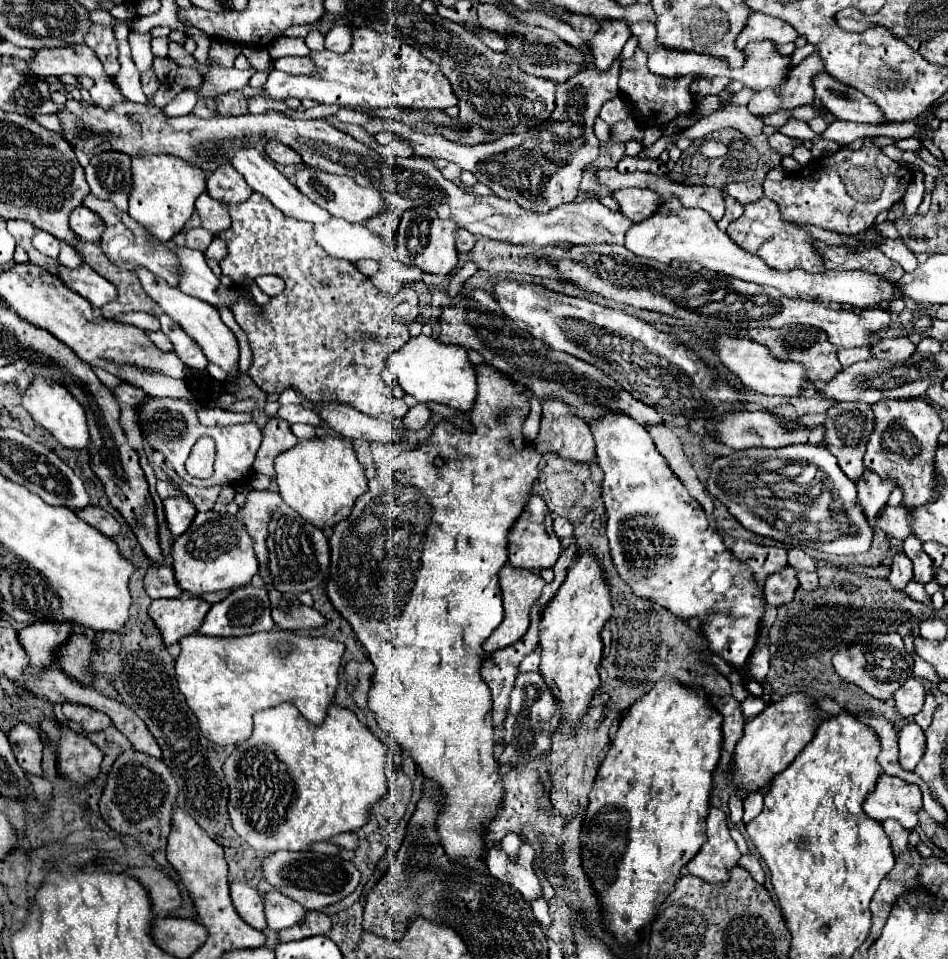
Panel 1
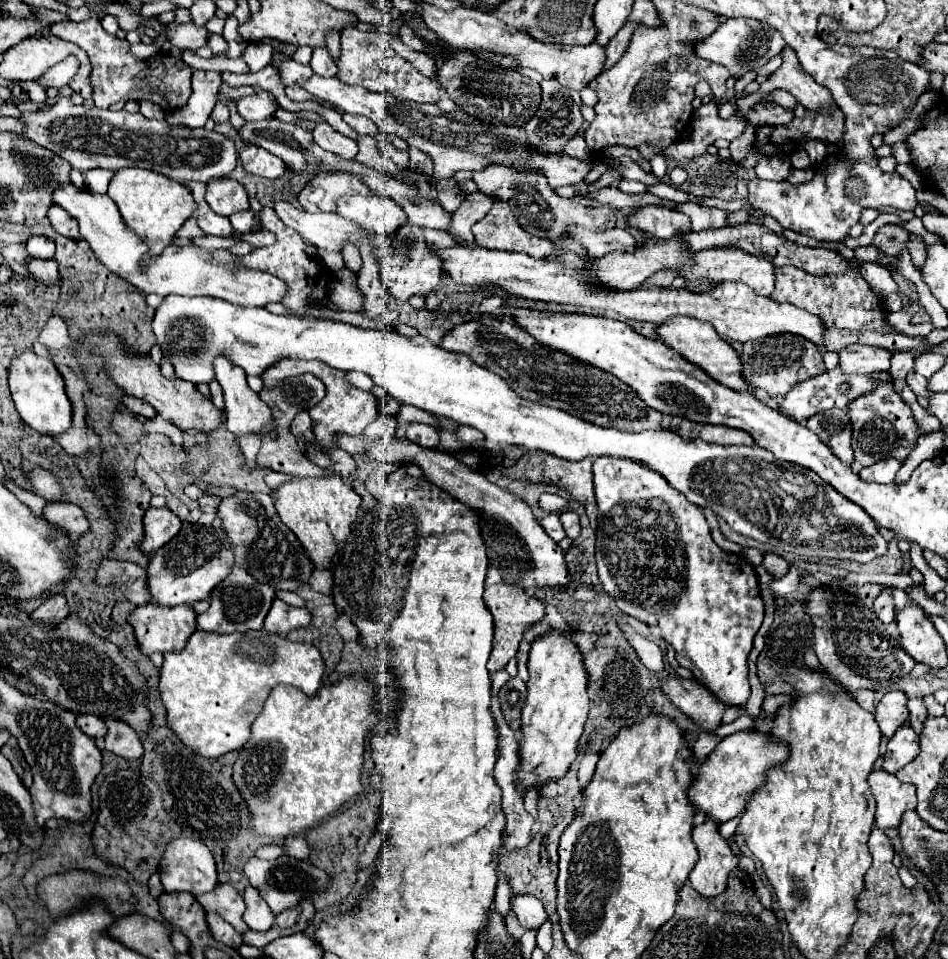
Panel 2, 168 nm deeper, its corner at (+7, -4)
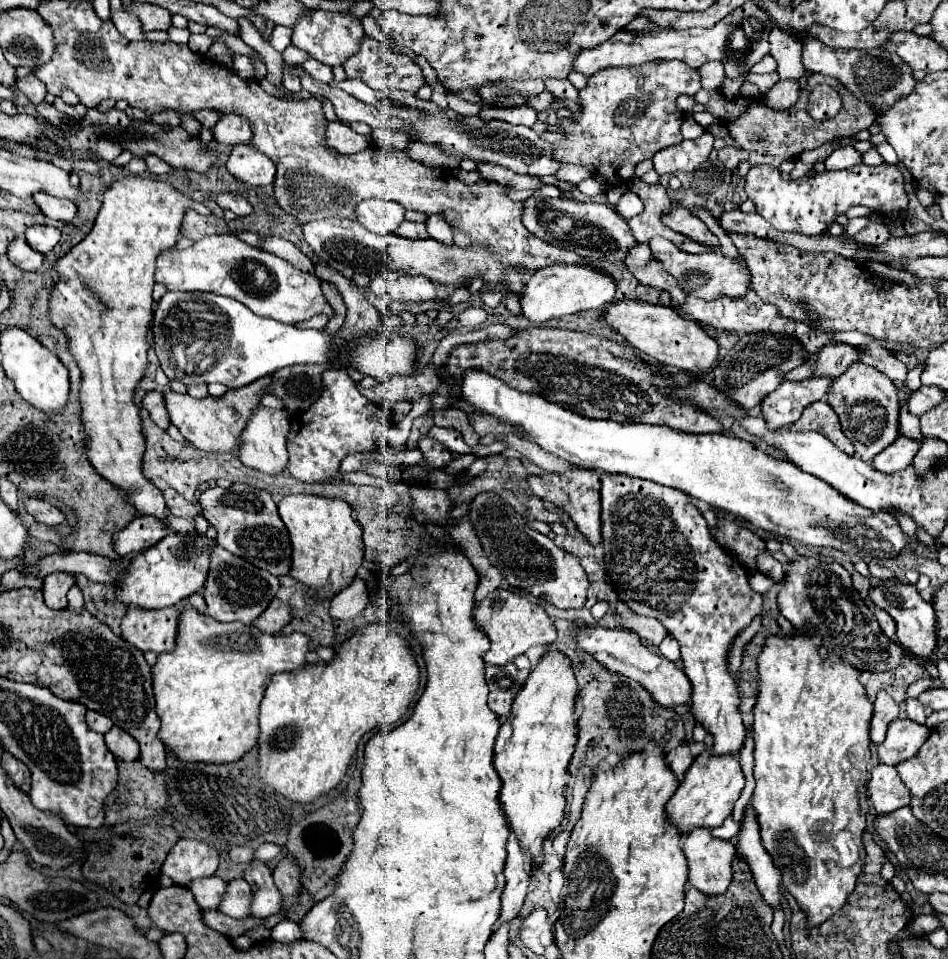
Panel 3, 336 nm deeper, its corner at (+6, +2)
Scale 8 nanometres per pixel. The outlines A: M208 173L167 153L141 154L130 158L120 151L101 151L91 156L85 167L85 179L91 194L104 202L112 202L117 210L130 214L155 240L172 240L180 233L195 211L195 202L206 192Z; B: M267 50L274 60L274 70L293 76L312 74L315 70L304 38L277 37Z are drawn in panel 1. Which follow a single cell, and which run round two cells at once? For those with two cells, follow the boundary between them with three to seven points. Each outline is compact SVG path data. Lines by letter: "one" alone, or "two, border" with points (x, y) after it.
A: two, border (132, 158), (130, 163), (132, 186), (128, 197), (129, 213)
B: two, border (308, 56), (286, 55), (274, 60)

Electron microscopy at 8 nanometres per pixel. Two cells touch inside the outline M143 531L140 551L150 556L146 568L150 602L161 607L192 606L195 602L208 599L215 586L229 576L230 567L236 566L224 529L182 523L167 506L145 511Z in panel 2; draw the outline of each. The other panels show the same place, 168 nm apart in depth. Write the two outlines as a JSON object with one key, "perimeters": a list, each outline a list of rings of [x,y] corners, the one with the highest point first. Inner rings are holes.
{"perimeters":[[[[167,506],[160,507],[160,509],[147,509],[143,516],[144,534],[140,543],[140,551],[152,556],[179,533],[181,526],[182,522],[179,517],[167,509]]],[[[183,522],[179,533],[149,558],[146,572],[147,589],[151,595],[150,602],[166,608],[177,605],[192,606],[195,602],[208,599],[215,586],[221,583],[225,576],[229,576],[230,567],[233,566],[236,566],[234,555],[224,529],[198,523]]]]}

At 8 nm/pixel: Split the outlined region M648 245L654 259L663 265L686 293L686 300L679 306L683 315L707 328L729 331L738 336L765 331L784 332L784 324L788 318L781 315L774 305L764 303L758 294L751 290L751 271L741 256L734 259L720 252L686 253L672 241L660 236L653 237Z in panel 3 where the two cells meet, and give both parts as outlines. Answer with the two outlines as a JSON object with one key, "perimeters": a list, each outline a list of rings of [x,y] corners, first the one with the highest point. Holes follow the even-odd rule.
{"perimeters":[[[[656,236],[648,242],[654,259],[678,281],[686,296],[693,296],[711,301],[718,296],[744,297],[751,290],[752,276],[750,268],[740,256],[736,259],[726,257],[722,253],[704,252],[701,254],[686,253],[679,249],[672,241]]],[[[749,290],[744,297],[718,296],[711,301],[686,296],[684,303],[679,306],[679,311],[707,328],[729,331],[738,336],[765,331],[784,332],[784,324],[788,320],[780,314],[779,309],[774,305],[764,303],[754,290]]]]}

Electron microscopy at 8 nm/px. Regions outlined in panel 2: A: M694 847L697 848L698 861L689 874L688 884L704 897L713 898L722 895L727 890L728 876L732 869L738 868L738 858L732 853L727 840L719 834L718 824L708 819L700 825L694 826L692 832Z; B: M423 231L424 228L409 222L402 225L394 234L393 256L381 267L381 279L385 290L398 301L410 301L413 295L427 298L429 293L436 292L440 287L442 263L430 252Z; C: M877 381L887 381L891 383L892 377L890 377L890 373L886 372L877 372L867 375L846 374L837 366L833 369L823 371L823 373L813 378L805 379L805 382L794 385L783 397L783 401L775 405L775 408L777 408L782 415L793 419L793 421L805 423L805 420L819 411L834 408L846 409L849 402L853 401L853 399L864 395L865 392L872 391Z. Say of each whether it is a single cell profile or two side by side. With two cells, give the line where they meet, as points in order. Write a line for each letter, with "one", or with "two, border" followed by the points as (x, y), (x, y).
A: one
B: one
C: one

